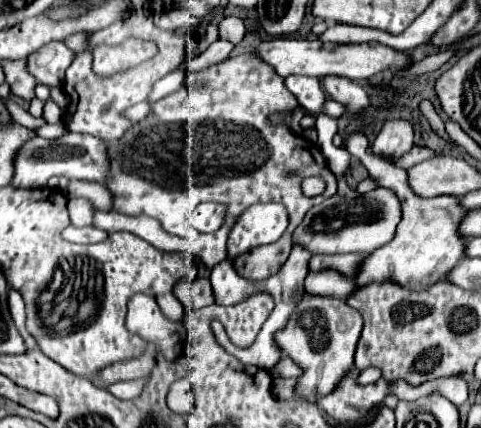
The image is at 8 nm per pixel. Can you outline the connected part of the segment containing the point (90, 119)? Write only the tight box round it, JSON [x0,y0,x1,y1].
[63,27,189,141]

